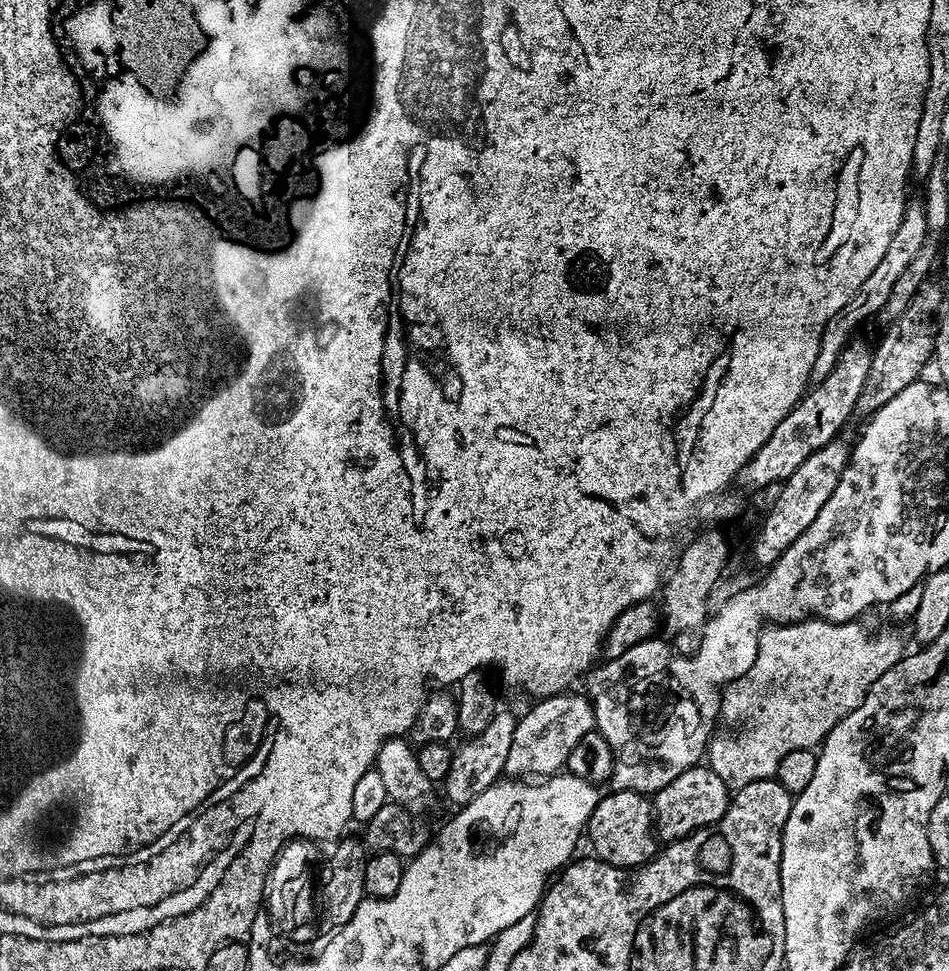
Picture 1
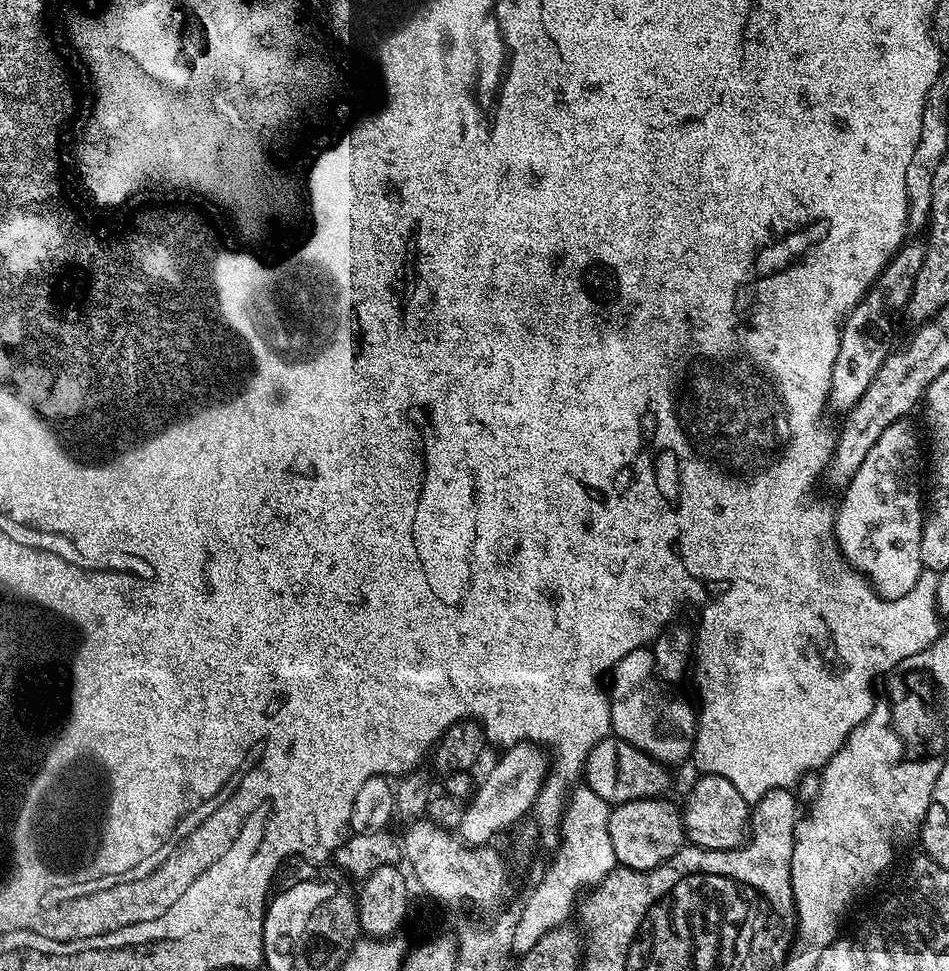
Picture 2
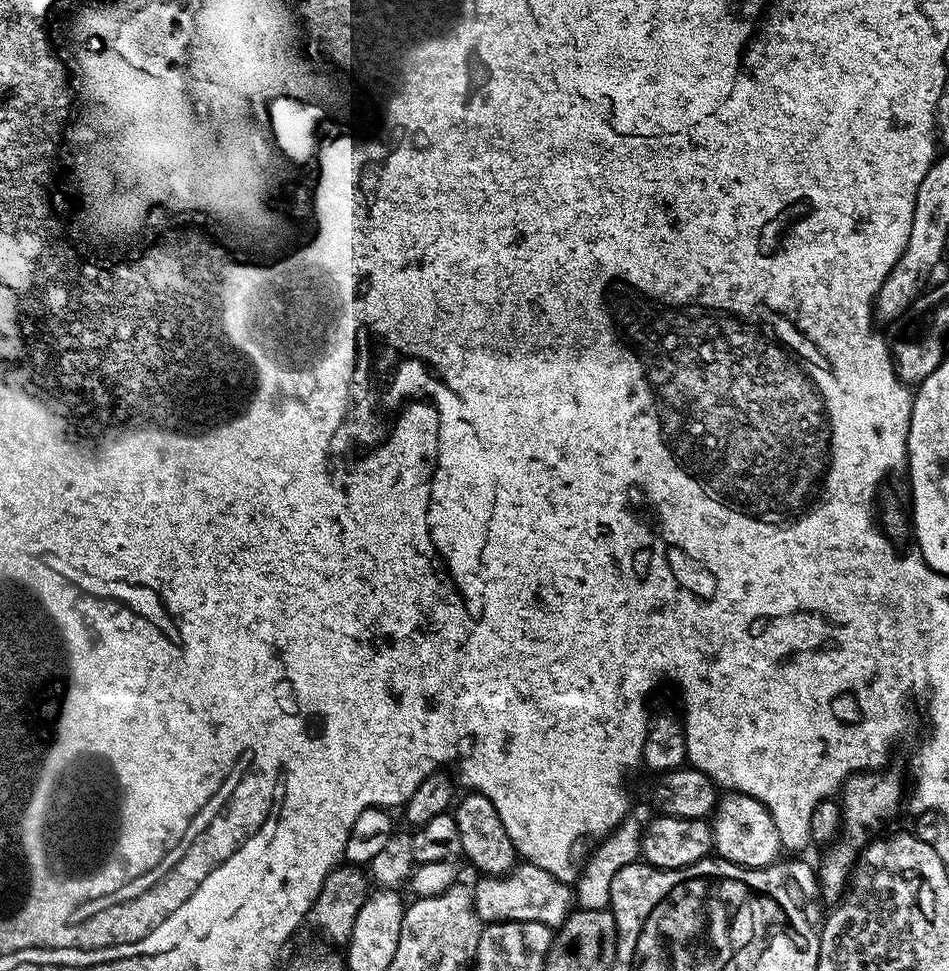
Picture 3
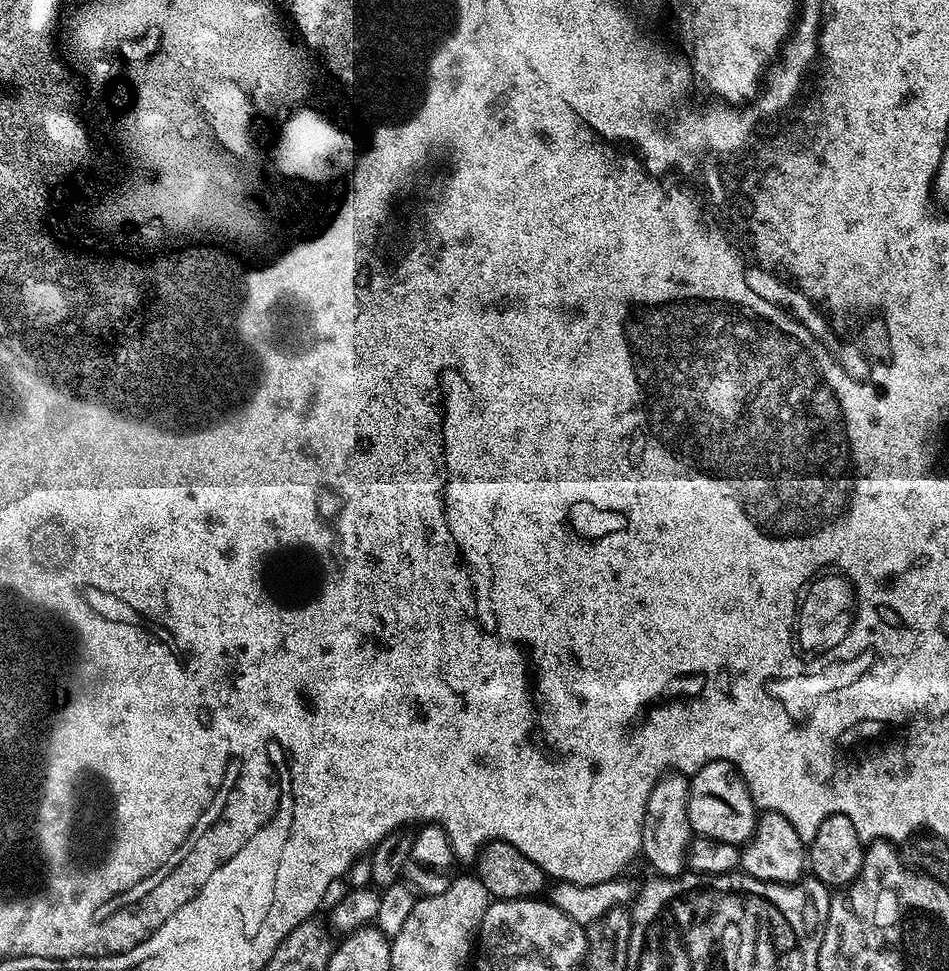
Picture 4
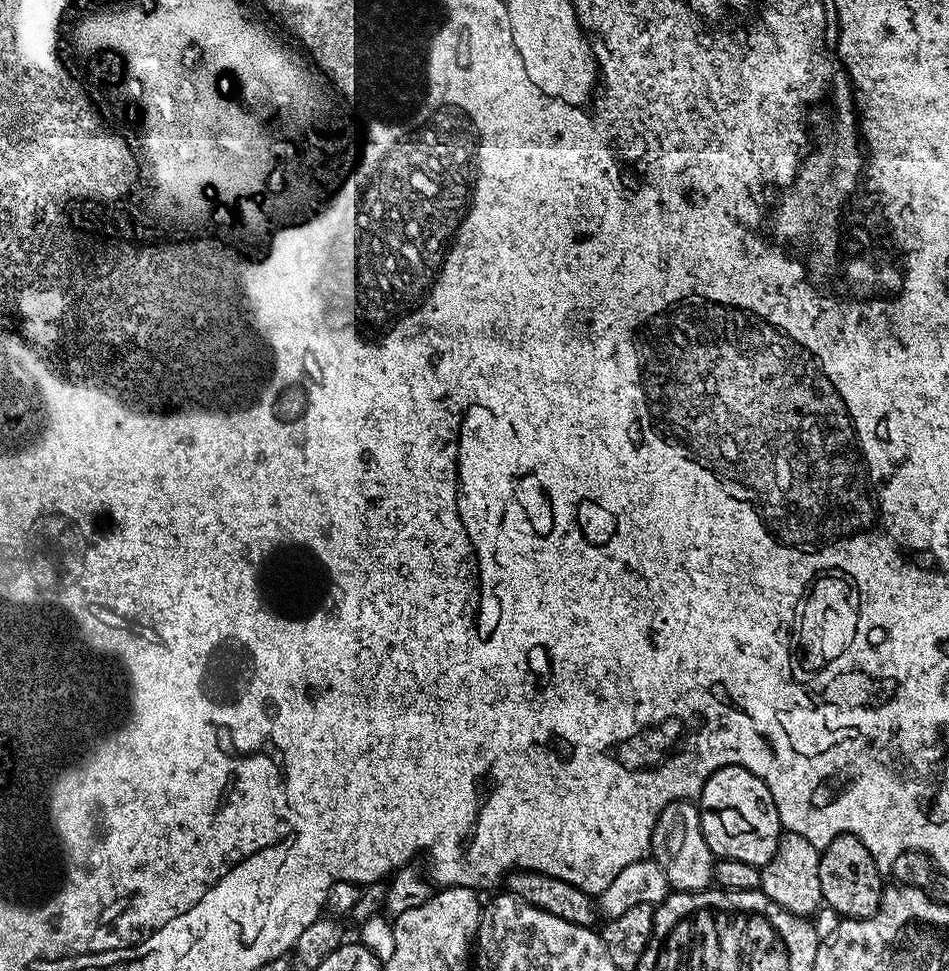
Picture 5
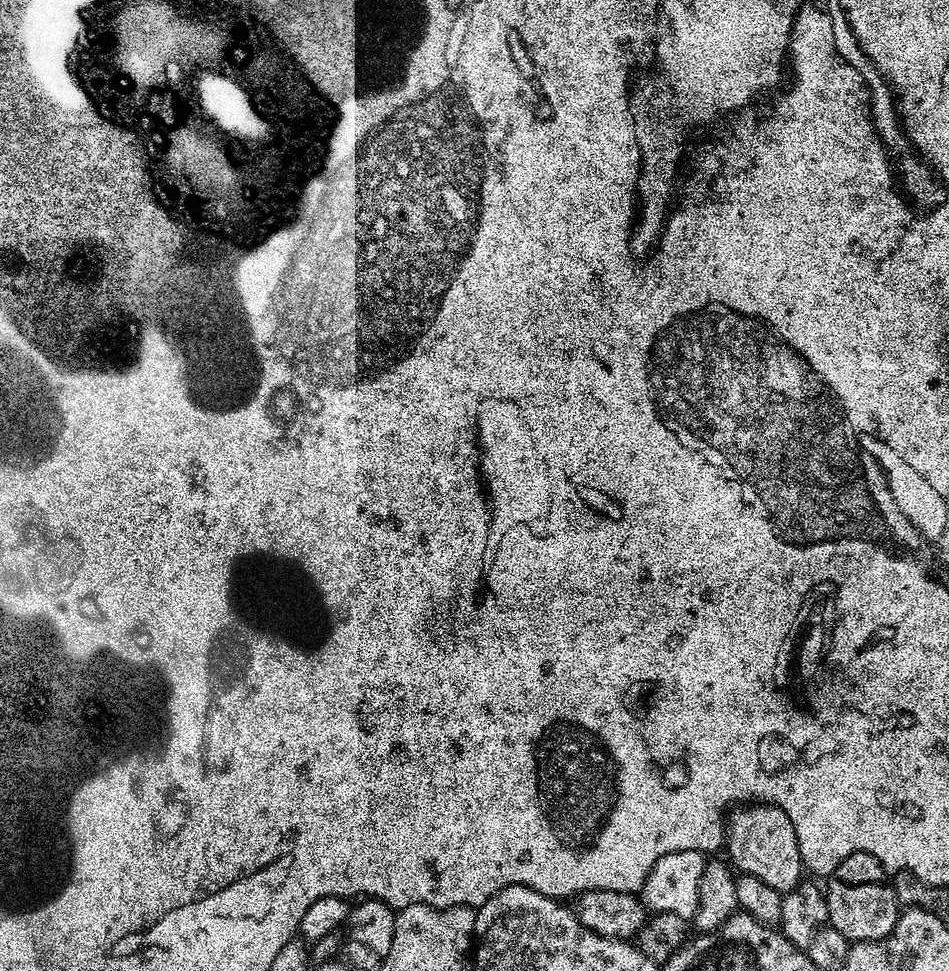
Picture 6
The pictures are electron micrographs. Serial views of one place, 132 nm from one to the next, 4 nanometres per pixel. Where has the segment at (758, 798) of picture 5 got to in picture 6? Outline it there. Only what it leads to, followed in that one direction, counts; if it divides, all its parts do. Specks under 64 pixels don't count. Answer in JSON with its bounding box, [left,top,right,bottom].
[726,802,805,893]

